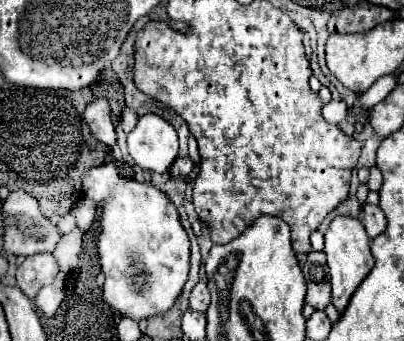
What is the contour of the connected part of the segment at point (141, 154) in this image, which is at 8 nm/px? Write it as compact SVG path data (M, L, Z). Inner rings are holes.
M145 114L127 134L133 162L143 170L167 172L177 158L179 142L175 128L157 114Z

